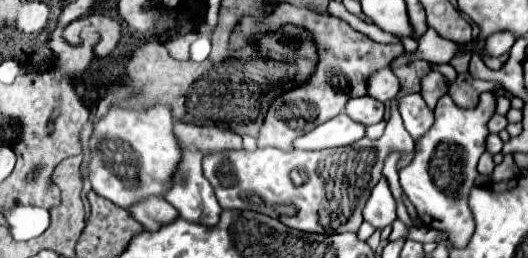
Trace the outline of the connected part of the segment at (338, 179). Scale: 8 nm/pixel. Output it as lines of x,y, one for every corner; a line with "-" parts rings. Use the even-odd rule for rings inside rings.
398,99
390,101
390,123
384,129
380,139
364,137
358,145
346,145
336,149
322,149
322,151
278,151
278,149
256,149
254,153
248,151
226,151
218,155
204,157
204,177
212,183
214,193
222,209
252,209
274,219
280,219
292,229
298,231
314,231
314,233
342,233
342,231
356,231
362,225
362,209
370,197
370,191
382,177
384,161
390,153
410,145
414,147
412,137
406,129
402,129
402,117
398,111
-
292,171
304,171
308,181
300,187
292,181

